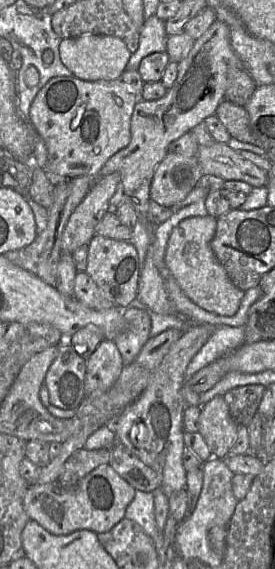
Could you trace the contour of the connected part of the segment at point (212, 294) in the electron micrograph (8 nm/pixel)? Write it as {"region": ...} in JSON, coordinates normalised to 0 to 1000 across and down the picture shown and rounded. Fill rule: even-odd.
{"region":[[[760,378],[658,388],[615,417],[596,455],[604,469],[695,529],[767,550],[844,555],[865,548],[891,511],[840,494],[775,443],[767,427],[785,401],[789,383]]]}

